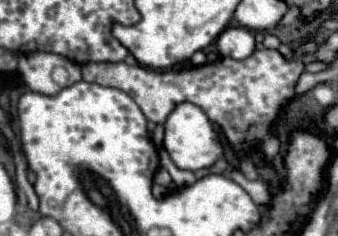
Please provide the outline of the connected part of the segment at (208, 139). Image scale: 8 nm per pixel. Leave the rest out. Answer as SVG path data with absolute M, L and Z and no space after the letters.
M181 103L173 109L173 113L165 121L165 139L163 145L171 157L171 161L179 169L197 171L203 167L211 167L221 155L221 143L217 141L217 135L213 131L213 123L207 119L207 115L193 103Z

